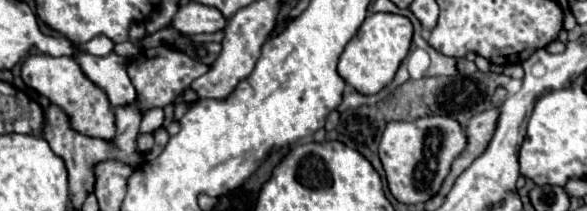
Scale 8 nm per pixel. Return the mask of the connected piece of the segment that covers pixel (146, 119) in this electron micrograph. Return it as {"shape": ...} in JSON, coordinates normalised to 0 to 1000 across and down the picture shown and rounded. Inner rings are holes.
{"shape":[[[261,512],[254,521],[242,559],[237,635],[259,630],[274,602],[279,573],[279,521],[276,512]]]}

